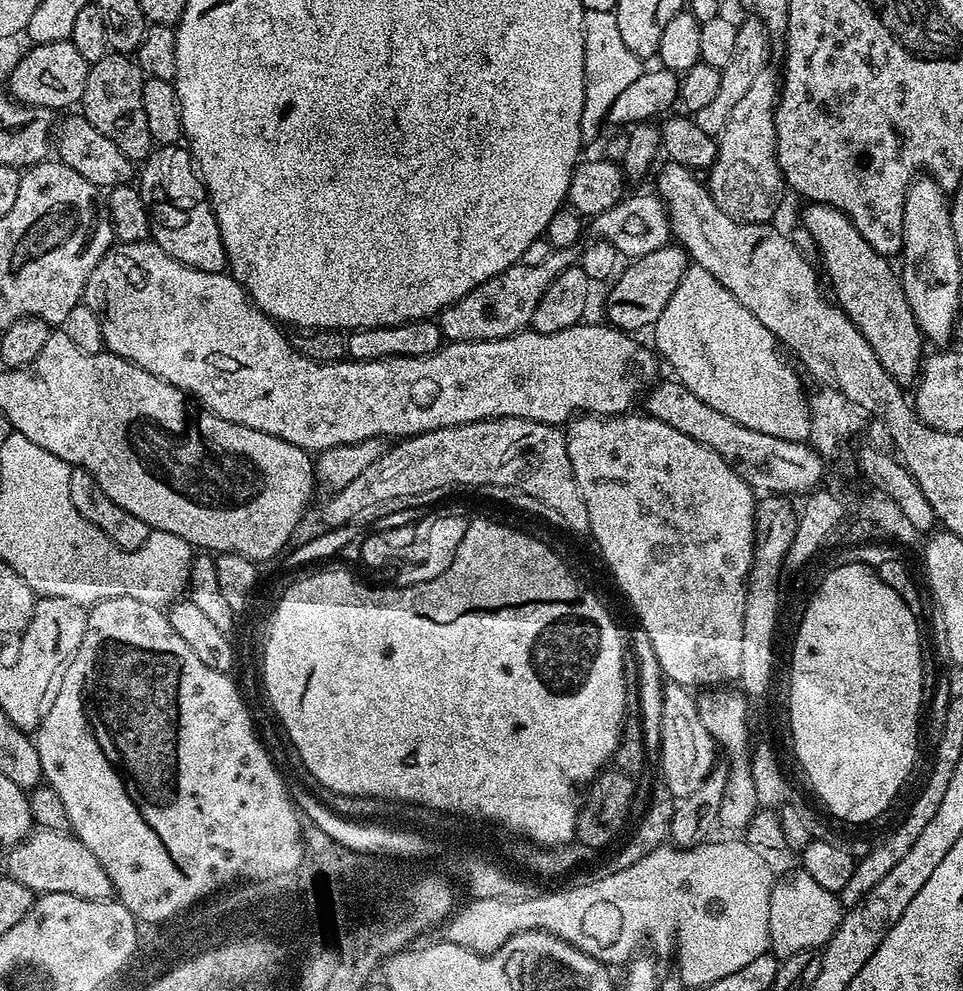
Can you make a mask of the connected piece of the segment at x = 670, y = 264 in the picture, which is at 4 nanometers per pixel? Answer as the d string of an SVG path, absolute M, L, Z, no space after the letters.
M669 242L650 254L635 257L629 264L632 265L611 281L612 289L608 292L608 305L604 312L608 315L606 320L611 327L636 334L639 328L648 330L655 325L662 310L666 310L666 302L670 302L670 294L678 290L678 282L682 282L682 274L686 274L690 261L683 248Z

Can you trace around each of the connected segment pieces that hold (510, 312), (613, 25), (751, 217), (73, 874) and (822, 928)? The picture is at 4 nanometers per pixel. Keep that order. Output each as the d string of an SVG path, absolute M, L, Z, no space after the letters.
M558 248L552 251L539 266L515 264L502 274L494 274L482 286L470 290L458 302L446 306L440 311L438 323L440 333L445 341L461 344L462 342L482 342L483 340L497 340L512 336L515 332L523 332L531 325L534 310L542 294L546 294L546 286L562 274L562 270L573 267L577 263L576 248Z
M590 10L584 13L584 101L582 102L582 122L580 123L580 135L585 141L592 140L600 132L600 127L605 127L608 111L614 104L618 94L626 90L640 76L642 71L641 57L626 46L622 33L618 30L618 18L615 11Z
M769 66L754 78L750 90L730 110L730 118L726 118L726 126L718 133L716 161L707 169L706 187L714 198L718 210L730 218L739 220L741 224L766 224L780 208L780 199L786 193L784 176L780 172L780 163L776 157L776 102L778 99L778 72Z
M49 828L33 831L27 839L13 844L7 849L8 872L11 879L22 882L34 894L57 892L74 894L87 900L106 900L113 895L114 889L102 862L86 850L84 843L68 832L55 832Z
M796 866L792 873L781 881L779 879L771 890L770 919L767 923L771 951L777 957L787 958L802 950L819 949L838 930L844 913L837 893L818 886L818 882L814 882L803 867Z

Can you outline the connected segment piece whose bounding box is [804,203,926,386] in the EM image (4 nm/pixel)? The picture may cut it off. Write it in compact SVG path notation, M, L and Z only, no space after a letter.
M809 203L807 207L804 228L820 247L823 275L826 280L828 275L832 283L831 295L835 303L848 315L850 322L858 326L862 338L870 342L886 374L890 374L901 386L915 385L926 356L926 341L910 310L910 302L906 302L897 269L892 269L893 261L878 254L878 250L874 250L874 246L858 234L858 226L854 226L852 219L841 208L814 203Z

